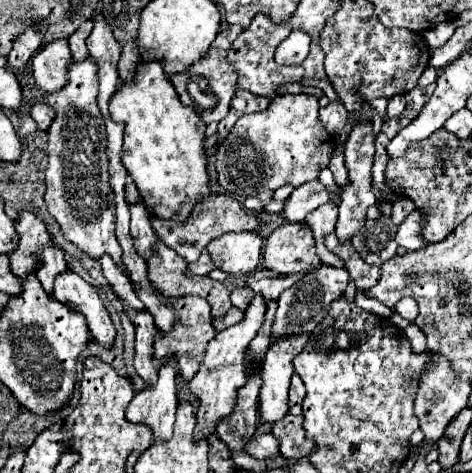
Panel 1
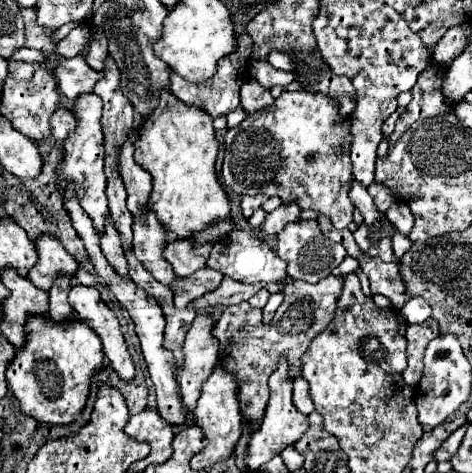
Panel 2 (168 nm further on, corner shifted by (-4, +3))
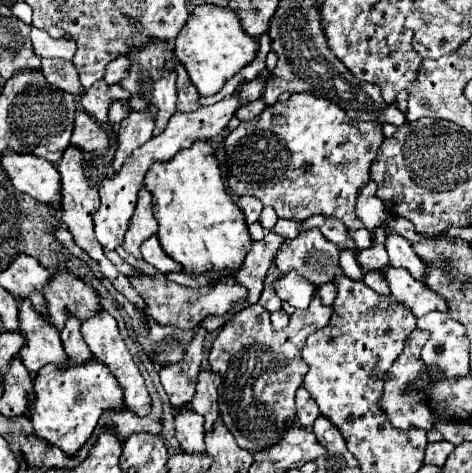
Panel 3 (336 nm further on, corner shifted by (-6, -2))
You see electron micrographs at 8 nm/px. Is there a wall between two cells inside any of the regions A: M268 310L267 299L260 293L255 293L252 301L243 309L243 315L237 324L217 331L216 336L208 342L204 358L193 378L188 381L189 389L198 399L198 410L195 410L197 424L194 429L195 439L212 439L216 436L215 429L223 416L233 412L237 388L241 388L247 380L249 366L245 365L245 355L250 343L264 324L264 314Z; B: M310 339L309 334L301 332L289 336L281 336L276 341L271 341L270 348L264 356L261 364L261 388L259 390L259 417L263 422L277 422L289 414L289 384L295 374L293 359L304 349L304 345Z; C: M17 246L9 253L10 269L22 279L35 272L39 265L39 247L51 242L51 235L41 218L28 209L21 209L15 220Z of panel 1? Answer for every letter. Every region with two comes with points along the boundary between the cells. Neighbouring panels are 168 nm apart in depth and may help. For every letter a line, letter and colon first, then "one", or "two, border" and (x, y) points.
A: one
B: one
C: one

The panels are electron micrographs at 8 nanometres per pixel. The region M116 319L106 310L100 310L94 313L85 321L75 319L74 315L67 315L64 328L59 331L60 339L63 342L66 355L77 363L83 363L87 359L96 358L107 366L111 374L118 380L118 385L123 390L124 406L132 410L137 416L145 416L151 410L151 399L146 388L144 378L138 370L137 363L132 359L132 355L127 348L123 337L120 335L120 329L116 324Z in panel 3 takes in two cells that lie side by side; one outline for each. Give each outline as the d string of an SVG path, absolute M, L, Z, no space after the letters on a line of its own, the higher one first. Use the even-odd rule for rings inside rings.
M102 309L98 313L94 313L90 318L87 318L87 320L81 321L81 334L93 358L102 362L102 365L107 366L107 369L118 380L118 385L123 390L125 408L132 410L137 416L145 416L145 414L150 413L151 399L144 385L144 378L138 370L137 363L132 359L132 355L122 339L123 337L120 335L120 329L116 323L114 316Z
M67 315L64 328L59 331L59 334L66 355L72 358L74 362L83 363L92 357L81 334L81 320L75 319L74 315Z

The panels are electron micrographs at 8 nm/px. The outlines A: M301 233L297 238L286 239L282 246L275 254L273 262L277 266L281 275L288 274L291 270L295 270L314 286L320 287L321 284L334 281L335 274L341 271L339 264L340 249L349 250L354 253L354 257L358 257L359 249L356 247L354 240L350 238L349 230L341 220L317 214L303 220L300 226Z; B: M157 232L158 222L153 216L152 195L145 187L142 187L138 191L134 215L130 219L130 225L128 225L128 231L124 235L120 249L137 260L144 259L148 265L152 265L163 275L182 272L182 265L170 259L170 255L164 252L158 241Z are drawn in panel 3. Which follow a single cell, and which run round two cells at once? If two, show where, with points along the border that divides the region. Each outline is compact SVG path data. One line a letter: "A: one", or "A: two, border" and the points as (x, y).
A: two, border (301, 231), (317, 228), (339, 249)
B: two, border (156, 235), (148, 237), (139, 247), (143, 258)

